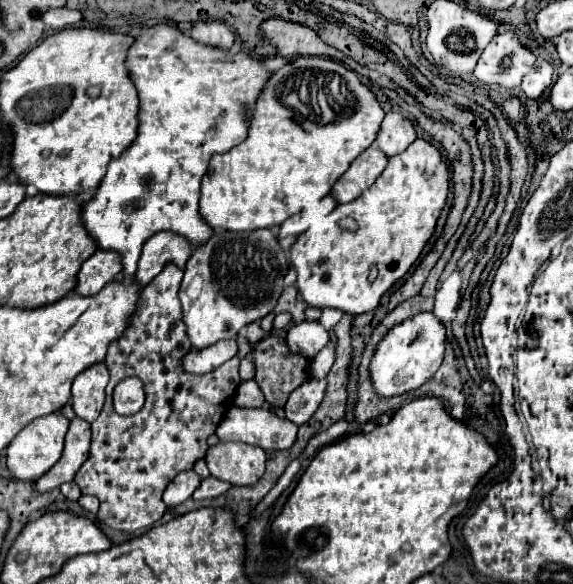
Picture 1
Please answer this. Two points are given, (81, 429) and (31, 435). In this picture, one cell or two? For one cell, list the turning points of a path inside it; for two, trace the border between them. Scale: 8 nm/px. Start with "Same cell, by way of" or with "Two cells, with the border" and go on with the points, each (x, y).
Two cells, with the border (36, 481), (45, 473), (48, 473), (57, 464), (57, 461), (60, 461), (70, 421)

